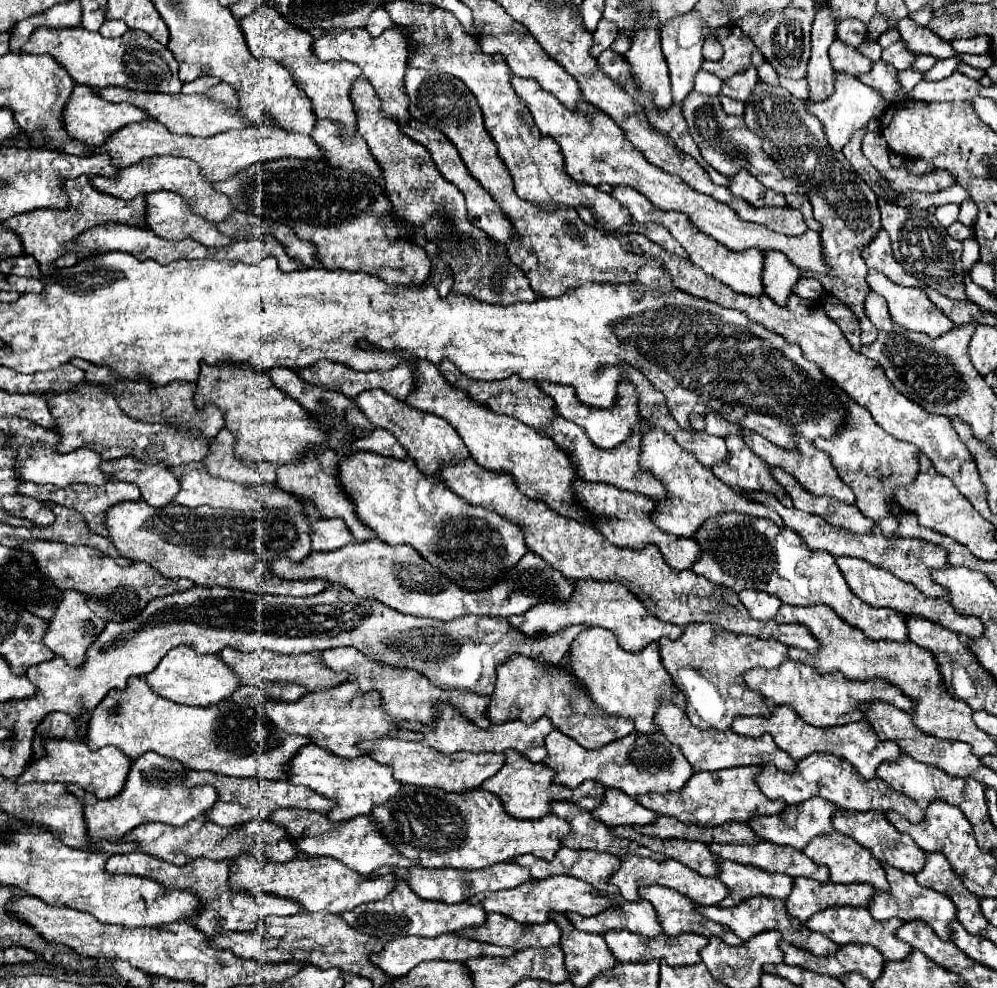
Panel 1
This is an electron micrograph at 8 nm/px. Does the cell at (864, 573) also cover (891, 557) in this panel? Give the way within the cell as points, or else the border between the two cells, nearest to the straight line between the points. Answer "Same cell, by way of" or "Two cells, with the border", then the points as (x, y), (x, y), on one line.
Two cells, with the border (836, 558), (849, 556), (864, 559), (871, 565), (890, 571), (899, 579), (905, 581), (905, 583), (914, 585), (925, 597), (950, 600)

